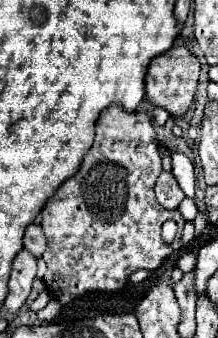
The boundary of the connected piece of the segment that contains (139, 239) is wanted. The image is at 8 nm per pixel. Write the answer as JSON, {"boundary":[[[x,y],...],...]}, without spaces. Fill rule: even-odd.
{"boundary":[[[109,106],[107,110],[103,110],[97,120],[93,148],[83,158],[79,172],[53,194],[53,198],[45,204],[41,212],[41,228],[47,236],[47,250],[43,252],[47,272],[43,282],[47,284],[49,294],[63,306],[91,290],[121,290],[127,284],[131,272],[139,268],[155,270],[169,254],[181,250],[185,220],[179,210],[163,210],[153,192],[153,186],[161,172],[161,150],[157,130],[151,122],[151,116],[143,112],[125,112],[119,106]],[[165,220],[175,220],[179,226],[177,236],[171,244],[165,244],[161,240],[161,224]]]}

